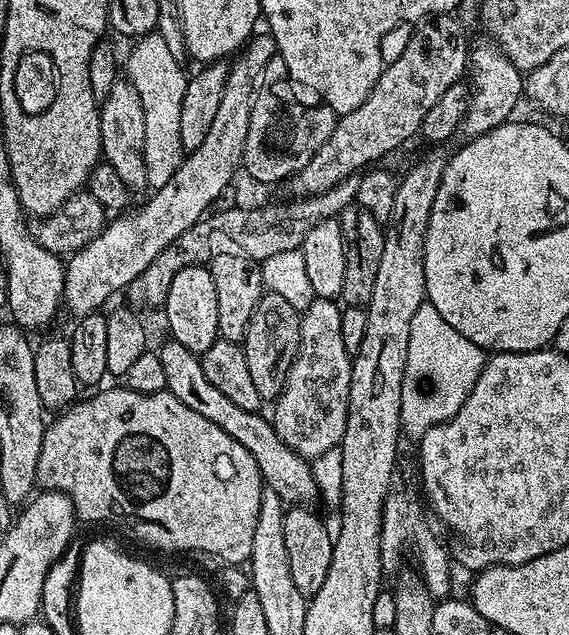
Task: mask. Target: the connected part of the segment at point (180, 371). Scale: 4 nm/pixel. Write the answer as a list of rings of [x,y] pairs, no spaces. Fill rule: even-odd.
[[[169,338],[166,341],[166,344],[159,348],[159,355],[163,362],[163,371],[167,373],[167,391],[179,398],[183,406],[195,410],[195,414],[203,414],[207,422],[215,422],[219,430],[227,430],[227,434],[231,434],[231,438],[235,438],[235,442],[239,442],[239,446],[243,446],[243,450],[247,450],[247,454],[255,458],[264,485],[273,490],[286,505],[312,505],[312,500],[316,501],[319,493],[310,461],[291,450],[291,446],[287,446],[287,442],[283,442],[279,434],[275,434],[272,423],[266,417],[264,420],[261,412],[239,410],[239,406],[235,406],[231,398],[211,386],[211,382],[207,382],[207,374],[203,374],[198,353],[187,350],[187,346],[175,339]]]

